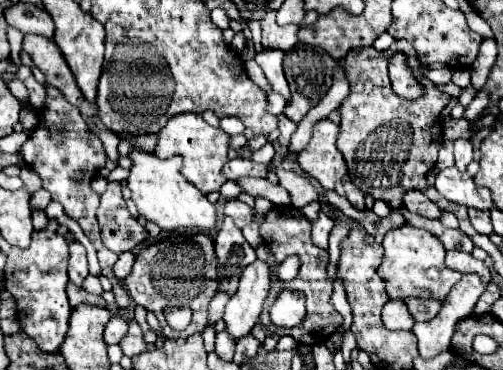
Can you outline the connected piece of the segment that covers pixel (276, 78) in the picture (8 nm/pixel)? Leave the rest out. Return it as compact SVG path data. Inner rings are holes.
M261 50L261 52L257 52L255 60L261 66L261 70L265 72L271 88L275 92L279 92L285 100L289 100L289 86L287 86L287 80L283 76L283 66L281 66L283 52L281 50Z

